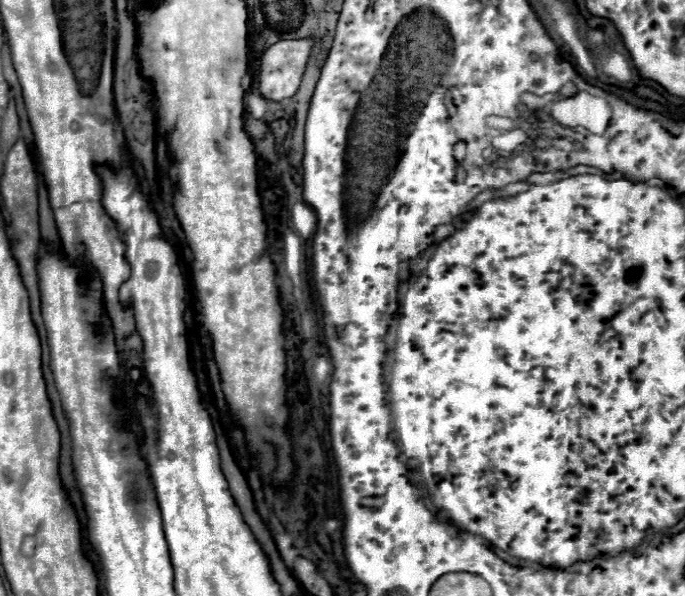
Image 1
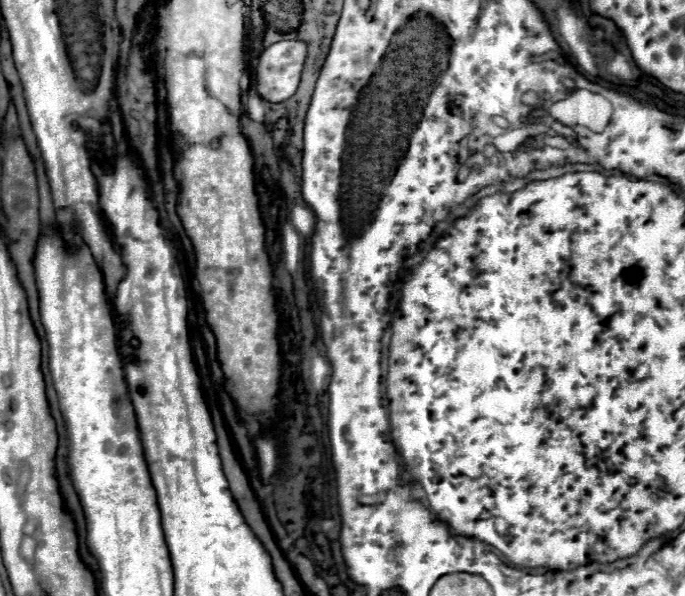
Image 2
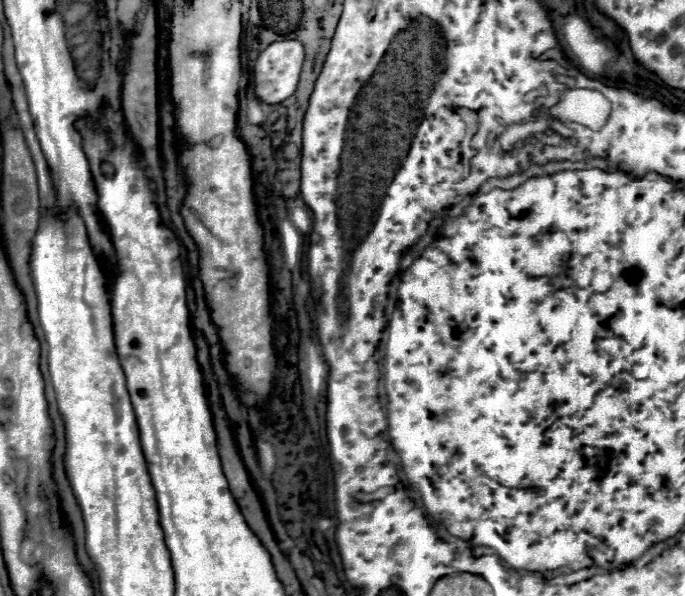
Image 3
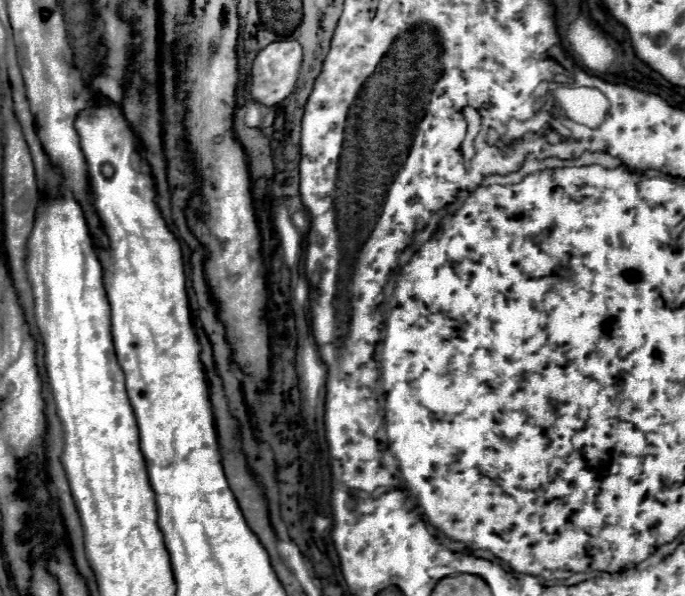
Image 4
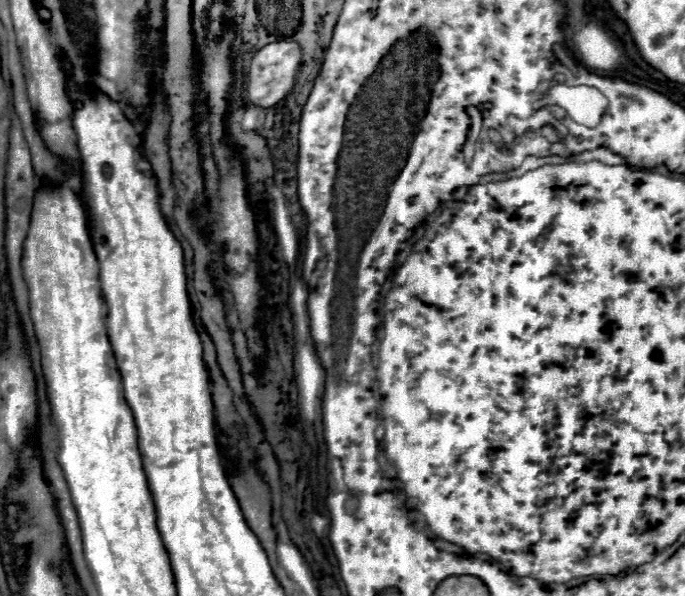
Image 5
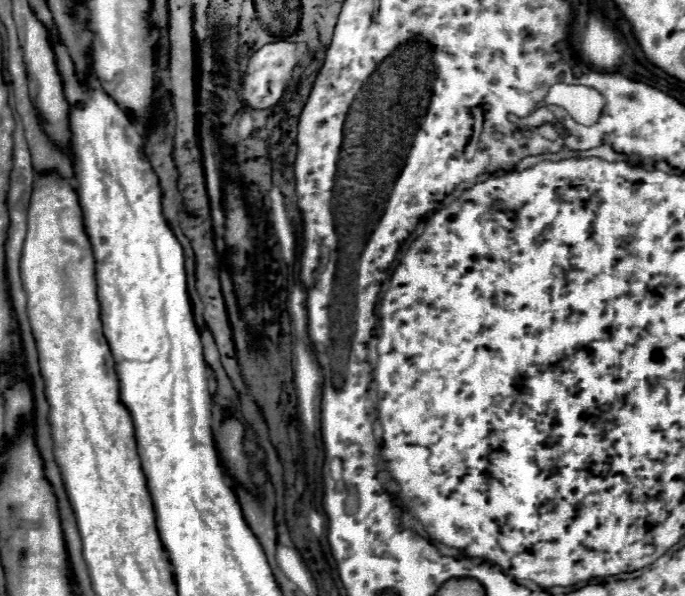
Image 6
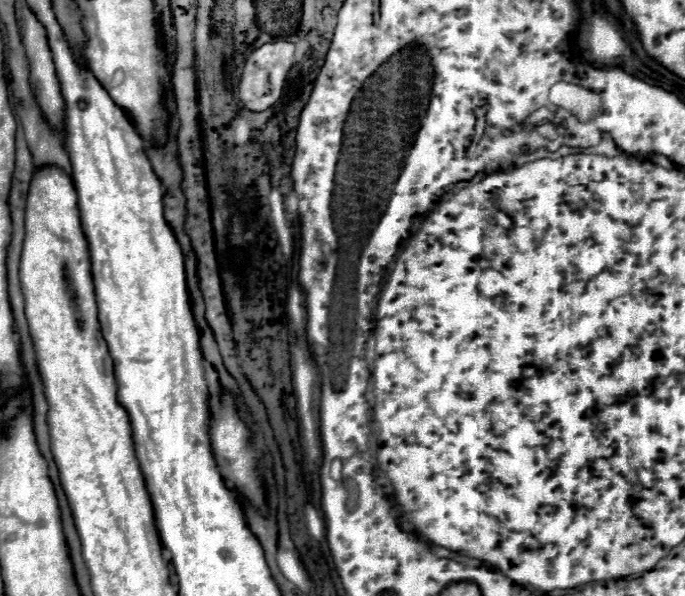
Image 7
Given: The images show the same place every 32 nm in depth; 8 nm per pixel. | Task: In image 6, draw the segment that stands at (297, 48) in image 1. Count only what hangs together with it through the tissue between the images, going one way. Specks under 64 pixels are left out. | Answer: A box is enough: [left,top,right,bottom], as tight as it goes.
[242,40,298,110]

